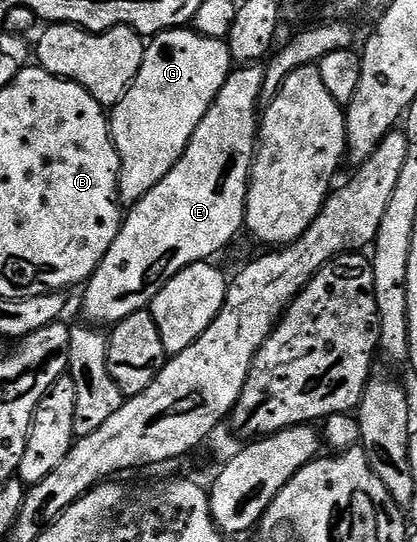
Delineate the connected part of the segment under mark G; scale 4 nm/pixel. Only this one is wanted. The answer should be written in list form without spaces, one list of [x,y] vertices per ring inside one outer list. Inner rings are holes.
[[[173,29],[161,31],[151,36],[144,48],[142,69],[138,69],[138,77],[130,85],[130,89],[118,100],[110,111],[112,140],[120,158],[120,201],[131,205],[138,202],[182,157],[190,137],[194,137],[194,129],[206,117],[210,105],[218,97],[222,85],[226,85],[229,75],[234,70],[234,60],[227,42],[222,39],[202,37],[191,29]]]

